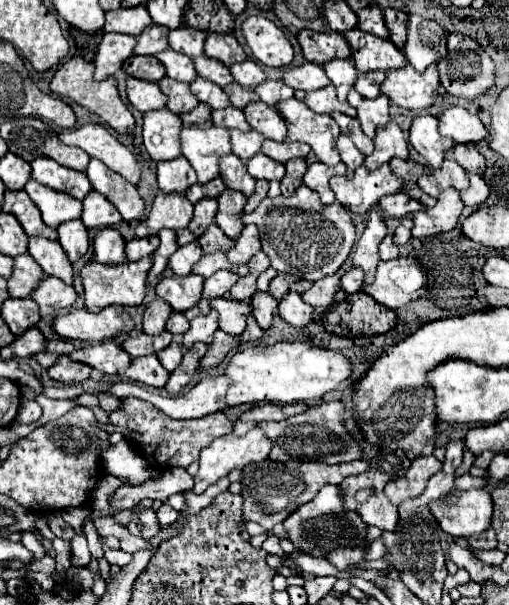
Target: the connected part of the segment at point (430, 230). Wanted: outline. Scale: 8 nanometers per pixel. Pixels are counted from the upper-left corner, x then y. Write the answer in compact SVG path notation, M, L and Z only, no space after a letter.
M446 189L444 193L440 193L438 203L432 209L428 209L426 213L414 213L412 235L422 239L452 231L458 225L462 209L464 203L460 199L460 193L456 189Z

